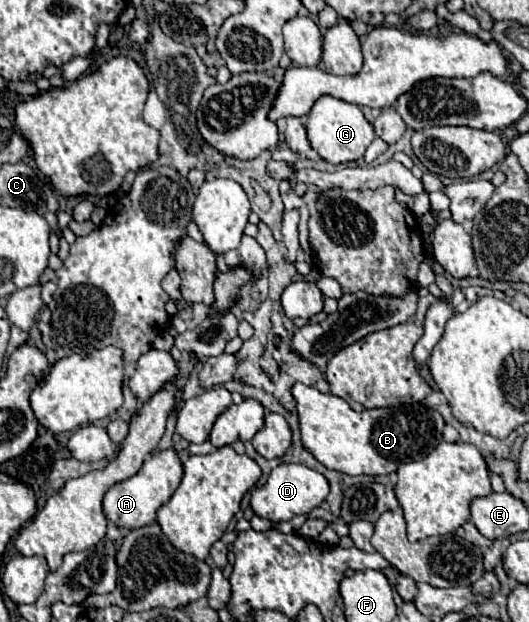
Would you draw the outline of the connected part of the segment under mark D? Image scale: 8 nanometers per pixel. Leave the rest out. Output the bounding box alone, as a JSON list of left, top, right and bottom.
[250,463,328,523]

